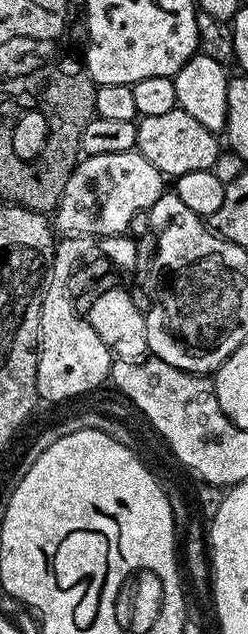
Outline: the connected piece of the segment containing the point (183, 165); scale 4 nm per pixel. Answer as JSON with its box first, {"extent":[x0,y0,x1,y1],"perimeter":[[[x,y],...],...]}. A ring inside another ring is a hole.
{"extent":[137,108,222,178],"perimeter":[[[179,108],[166,114],[143,116],[137,125],[137,151],[168,178],[209,171],[222,151],[221,145],[218,146],[219,137]]]}

